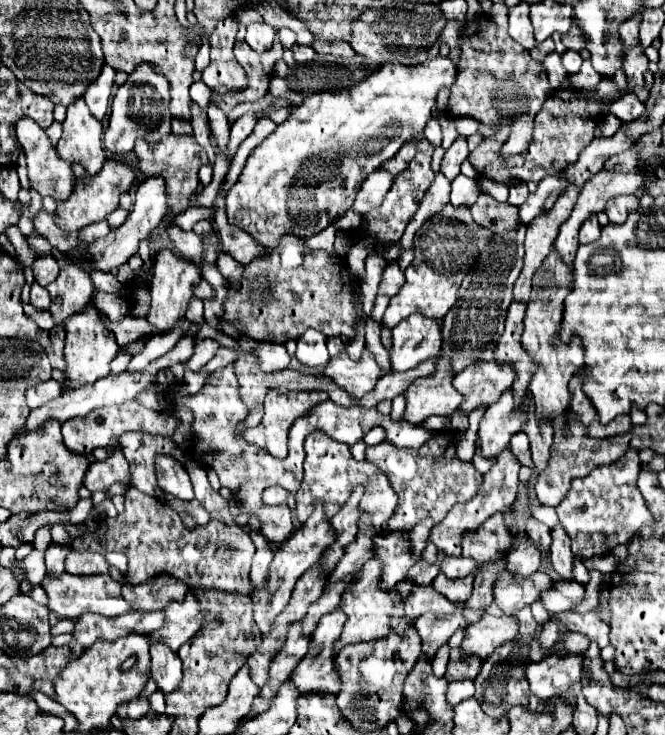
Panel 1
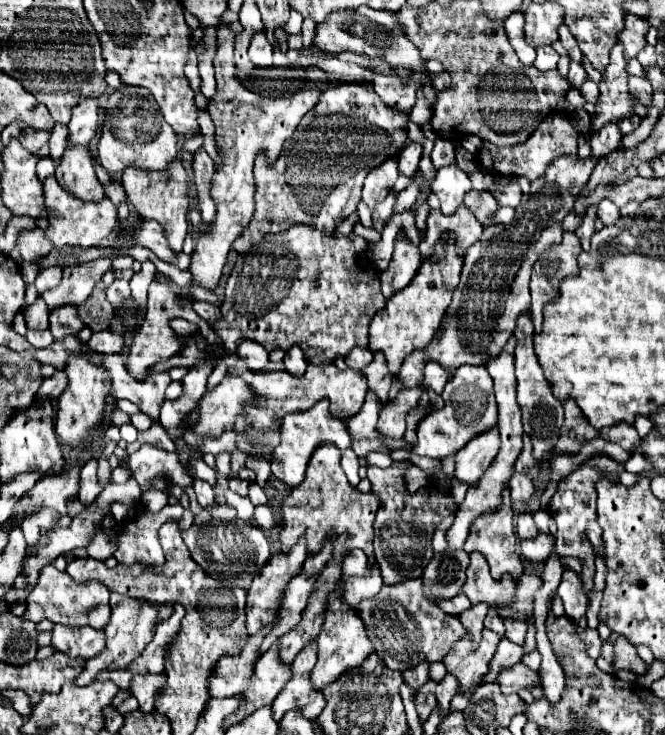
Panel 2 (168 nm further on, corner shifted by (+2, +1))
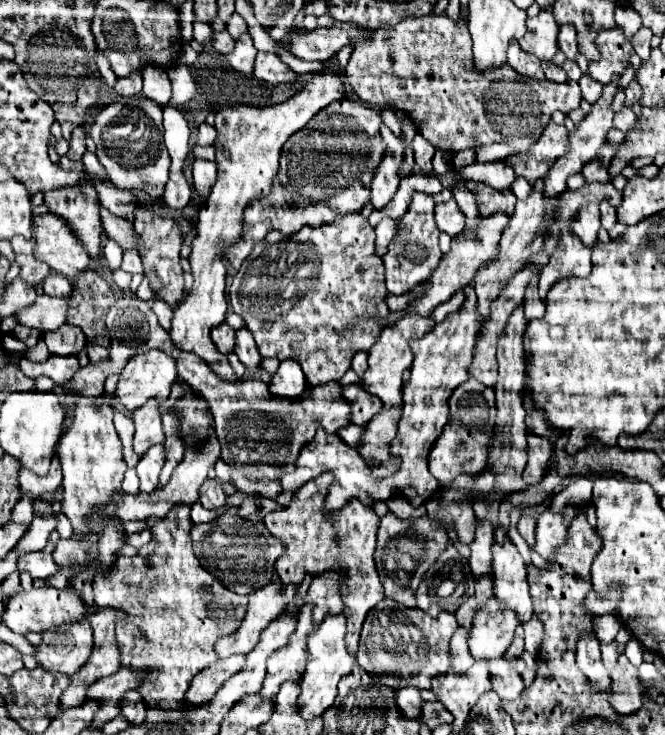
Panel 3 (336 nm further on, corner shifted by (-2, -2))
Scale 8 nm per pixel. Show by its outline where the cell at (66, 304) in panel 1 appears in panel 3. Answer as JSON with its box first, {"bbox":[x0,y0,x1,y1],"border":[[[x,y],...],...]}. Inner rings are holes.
{"bbox":[44,323,86,356],"border":[[[65,323],[56,330],[46,332],[44,342],[50,354],[68,356],[68,354],[80,354],[80,350],[86,346],[86,336],[79,327]]]}

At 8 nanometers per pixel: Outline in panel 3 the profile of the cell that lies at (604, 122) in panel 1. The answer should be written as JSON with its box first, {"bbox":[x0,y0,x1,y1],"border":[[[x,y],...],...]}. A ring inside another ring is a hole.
{"bbox":[582,160,610,182],"border":[[[592,160],[582,168],[582,174],[586,182],[608,182],[610,176],[606,174],[606,162],[604,160]]]}

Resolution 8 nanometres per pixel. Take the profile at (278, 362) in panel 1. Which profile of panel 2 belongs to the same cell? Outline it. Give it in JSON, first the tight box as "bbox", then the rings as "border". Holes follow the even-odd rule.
{"bbox":[236,341,268,373],"border":[[[238,341],[236,343],[236,355],[240,359],[244,359],[246,367],[252,369],[254,373],[264,371],[268,365],[268,351],[254,341]]]}

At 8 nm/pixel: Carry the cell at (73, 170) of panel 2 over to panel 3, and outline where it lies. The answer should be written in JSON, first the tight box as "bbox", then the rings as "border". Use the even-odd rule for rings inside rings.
{"bbox":[44,180,102,258],"border":[[[82,180],[80,184],[54,190],[44,196],[44,204],[50,212],[66,218],[74,232],[78,232],[86,252],[90,252],[90,258],[98,258],[102,220],[94,184]]]}

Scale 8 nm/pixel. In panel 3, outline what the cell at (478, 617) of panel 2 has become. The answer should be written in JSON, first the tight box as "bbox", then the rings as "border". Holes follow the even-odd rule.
{"bbox":[450,628,474,672],"border":[[[458,628],[452,636],[452,642],[450,642],[450,650],[452,650],[452,672],[466,672],[474,658],[470,656],[470,650],[468,650],[468,630],[466,628]]]}

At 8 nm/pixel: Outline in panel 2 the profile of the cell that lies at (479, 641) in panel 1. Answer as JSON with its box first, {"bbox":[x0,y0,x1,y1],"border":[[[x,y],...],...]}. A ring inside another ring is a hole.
{"bbox":[444,629,500,693],"border":[[[484,629],[478,647],[472,647],[472,637],[466,635],[460,639],[450,653],[444,657],[446,671],[458,679],[458,693],[474,693],[474,689],[482,683],[486,673],[490,671],[490,661],[496,653],[500,637]]]}

